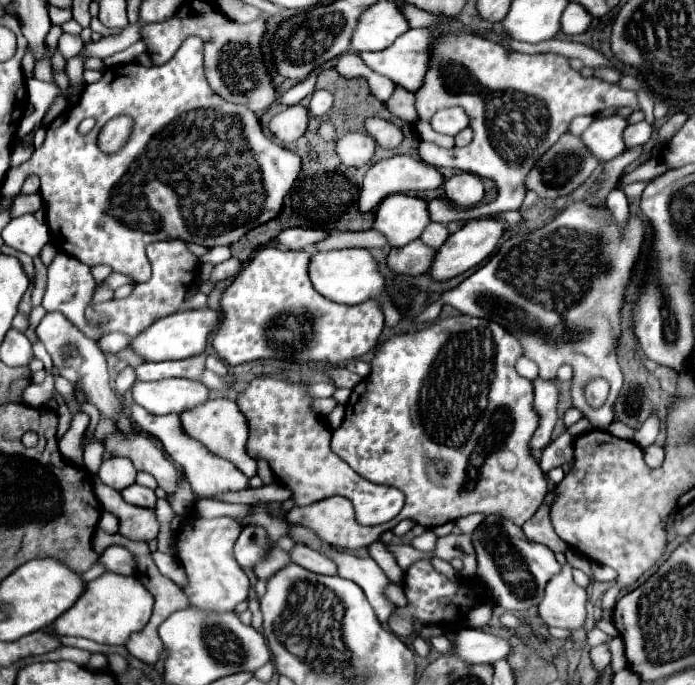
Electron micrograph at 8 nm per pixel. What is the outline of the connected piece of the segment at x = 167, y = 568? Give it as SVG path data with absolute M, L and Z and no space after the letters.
M157 551L157 553L153 553L153 559L155 559L159 571L161 571L163 575L171 577L177 585L185 585L185 583L187 583L185 571L183 571L183 567L181 567L181 563L179 563L177 557L167 555L167 553L159 553L159 551Z

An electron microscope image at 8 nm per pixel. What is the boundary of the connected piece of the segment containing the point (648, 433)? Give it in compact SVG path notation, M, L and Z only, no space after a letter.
M653 413L653 415L643 423L643 427L639 427L639 429L635 431L633 441L635 441L639 447L643 447L643 449L649 447L649 445L655 441L657 433L659 433L659 425L661 425L661 419L659 419L657 413Z

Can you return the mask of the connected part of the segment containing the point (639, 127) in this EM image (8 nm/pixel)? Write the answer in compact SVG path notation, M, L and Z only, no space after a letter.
M641 121L641 123L635 123L635 125L629 125L625 129L625 147L635 147L635 145L645 145L653 135L653 127L647 123L647 121Z

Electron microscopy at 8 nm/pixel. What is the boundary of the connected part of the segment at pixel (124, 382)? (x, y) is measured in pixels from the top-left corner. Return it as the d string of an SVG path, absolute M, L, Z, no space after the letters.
M127 367L127 369L123 369L123 371L117 375L117 379L115 379L115 387L117 387L117 391L119 391L119 393L125 393L125 391L129 391L133 383L135 383L133 367Z

